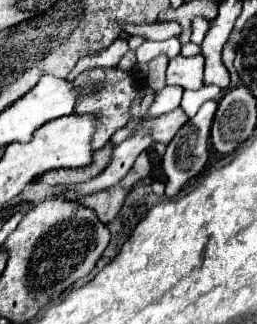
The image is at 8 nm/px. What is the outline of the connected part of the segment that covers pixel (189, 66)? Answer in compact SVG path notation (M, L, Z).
M181 53L169 59L167 85L181 85L183 89L203 87L203 55L183 57Z

